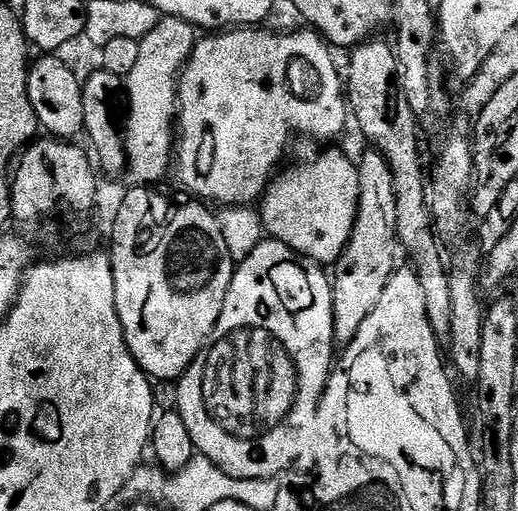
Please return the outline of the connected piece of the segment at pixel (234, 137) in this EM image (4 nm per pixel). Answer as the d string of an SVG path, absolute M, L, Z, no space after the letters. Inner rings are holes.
M231 28L226 32L203 36L207 38L200 37L179 76L177 157L173 166L179 169L180 184L208 203L224 202L222 205L227 208L258 203L280 169L279 161L291 142L291 134L338 139L344 133L342 130L347 122L349 126L345 82L334 62L332 47L323 35L311 28L268 33L263 28ZM287 58L308 58L315 62L315 70L319 73L319 91L312 102L291 90L287 83Z

